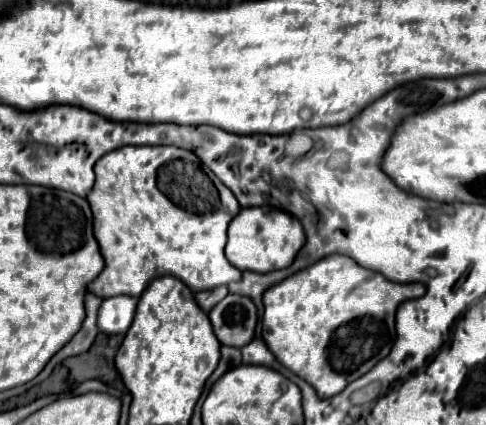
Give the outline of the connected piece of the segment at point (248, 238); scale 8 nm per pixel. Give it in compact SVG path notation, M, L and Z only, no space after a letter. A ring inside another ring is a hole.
M267 205L247 207L247 209L241 209L241 213L229 225L225 257L239 271L269 273L269 271L289 267L303 245L305 245L305 231L297 217Z

